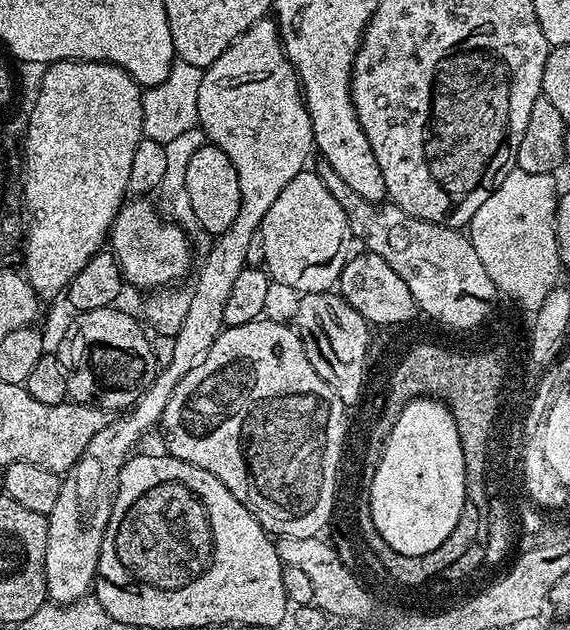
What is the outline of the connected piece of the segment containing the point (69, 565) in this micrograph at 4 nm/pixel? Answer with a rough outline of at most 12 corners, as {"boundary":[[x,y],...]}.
{"boundary":[[270,16],[197,91],[241,208],[190,288],[173,359],[62,474],[52,602],[92,592],[119,476],[224,331],[249,239],[315,136]]}

